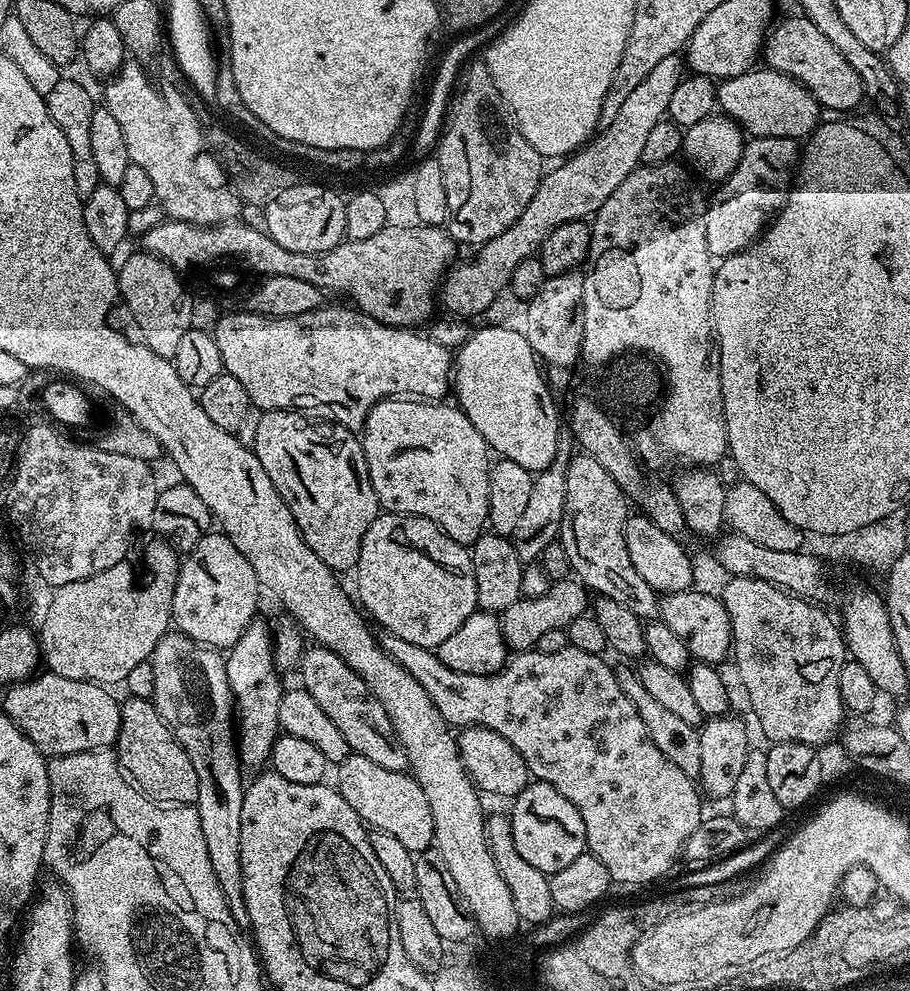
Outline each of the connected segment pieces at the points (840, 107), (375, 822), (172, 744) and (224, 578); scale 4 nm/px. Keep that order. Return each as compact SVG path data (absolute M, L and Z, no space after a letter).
M796 14L786 17L778 24L769 31L765 39L762 49L763 63L775 72L794 78L803 88L810 90L821 109L828 111L829 108L832 114L844 114L840 112L848 112L851 108L858 107L860 100L865 99L862 79L854 67L842 58L837 47L810 22L810 18Z
M349 754L338 766L340 772L335 783L350 802L369 829L386 830L393 838L402 841L402 846L414 854L425 852L433 847L434 818L430 814L430 802L426 802L426 794L422 794L422 786L415 776L407 771L390 770L386 766L378 766L378 762L370 762L370 758L362 758Z
M128 698L120 706L120 733L114 745L116 762L120 765L125 776L135 784L150 800L165 806L178 804L195 805L198 798L198 773L194 770L194 762L190 762L190 754L182 750L170 726L158 714L156 705L151 700Z
M213 530L203 536L183 557L174 590L172 624L175 631L194 638L194 642L217 650L230 649L234 642L238 642L238 638L242 638L246 626L257 619L256 607L260 604L260 592L262 593L260 579L256 577L254 566L250 566L250 562L242 558L242 550L238 550L238 546L234 546L234 542L230 542L230 538L223 532Z

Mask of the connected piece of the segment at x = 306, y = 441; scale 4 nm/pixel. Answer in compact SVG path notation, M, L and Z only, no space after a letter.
M297 410L264 412L252 451L282 494L304 540L337 574L355 569L362 538L381 511L364 457L361 437L341 424L315 424Z

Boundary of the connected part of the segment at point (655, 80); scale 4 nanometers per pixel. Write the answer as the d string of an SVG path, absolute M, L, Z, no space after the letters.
M679 55L662 58L642 83L622 102L618 115L610 126L600 128L583 148L572 153L556 169L545 171L540 177L538 190L530 198L530 206L498 238L488 240L475 249L473 260L453 263L442 277L438 300L444 303L445 313L456 318L483 317L487 307L494 302L500 291L512 282L512 271L518 262L529 259L539 249L550 230L575 220L587 221L630 178L635 168L641 167L642 150L650 130L668 115L670 97L678 90L678 82L686 75L685 65Z

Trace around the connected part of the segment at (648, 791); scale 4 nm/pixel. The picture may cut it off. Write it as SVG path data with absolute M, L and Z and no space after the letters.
M384 632L379 637L379 641L386 650L386 654L390 654L390 658L394 658L394 662L403 666L407 673L420 683L422 690L426 690L426 694L430 694L430 702L434 702L434 706L438 706L438 714L442 714L442 718L449 726L455 726L460 730L485 728L494 730L494 734L502 734L502 738L506 738L506 742L510 742L510 746L514 746L514 750L518 750L518 754L522 754L529 773L536 780L554 786L554 790L558 790L558 794L562 794L562 798L570 798L570 802L574 802L578 814L582 814L582 826L586 826L587 851L596 856L598 862L602 862L602 866L606 866L610 878L617 885L652 884L655 880L662 879L671 870L672 863L676 859L678 861L681 859L690 834L694 834L694 830L700 825L702 819L702 813L700 813L702 796L698 791L697 781L693 777L682 774L682 770L678 770L678 766L674 766L674 762L670 762L670 758L666 758L666 754L662 754L662 750L658 750L658 746L654 746L654 742L650 742L650 734L646 734L646 726L642 722L642 718L638 718L638 710L634 710L634 702L630 702L630 698L626 698L626 694L622 694L622 686L618 686L618 678L613 665L611 663L608 665L604 656L586 654L586 650L578 650L571 646L566 650L558 650L558 654L542 654L535 650L517 652L499 672L483 676L482 674L462 674L458 670L450 670L450 666L443 664L433 649L414 646L414 642L406 642L403 638L398 638L389 632Z

